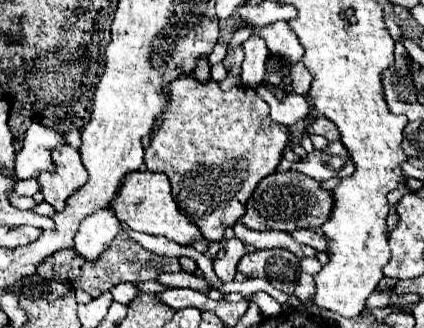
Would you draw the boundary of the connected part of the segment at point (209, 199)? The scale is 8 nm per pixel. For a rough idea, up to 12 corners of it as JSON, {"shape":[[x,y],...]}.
{"shape":[[181,76],[145,150],[207,242],[289,136],[253,88]]}

